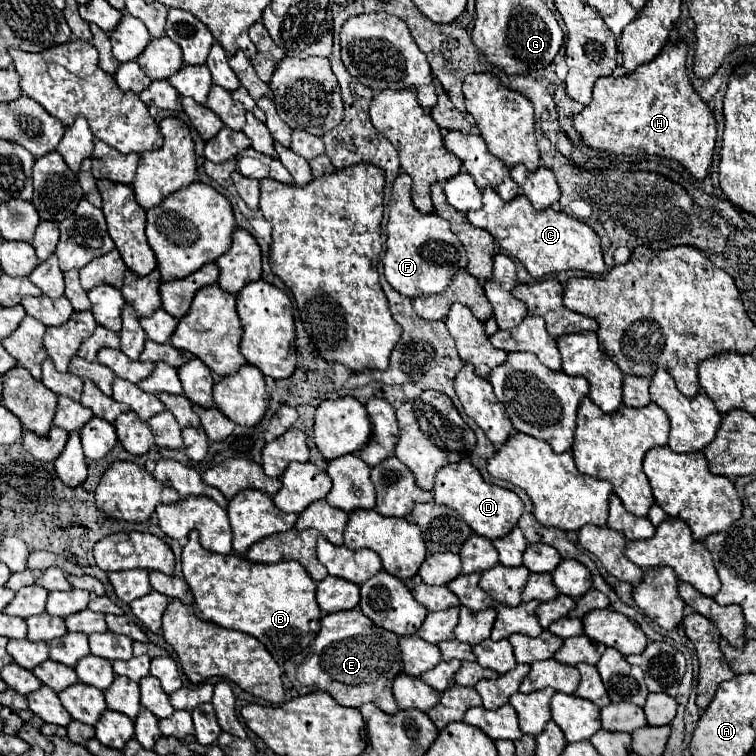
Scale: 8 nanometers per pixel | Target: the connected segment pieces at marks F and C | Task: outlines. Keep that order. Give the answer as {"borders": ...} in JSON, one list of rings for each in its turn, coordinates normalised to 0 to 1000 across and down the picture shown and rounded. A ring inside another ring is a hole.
{"borders":[[[[528,230],[515,262],[512,294],[512,333],[507,341],[512,373],[538,394],[586,386],[607,357],[618,354],[618,333],[612,323],[597,310],[594,296],[578,283],[557,283],[544,267],[544,235]]],[[[639,251],[639,272],[634,278],[618,280],[618,291],[628,302],[644,304],[671,336],[689,344],[694,357],[708,370],[747,357],[769,357],[782,365],[792,365],[800,360],[792,312],[774,294],[747,280],[731,280],[729,275],[708,278],[694,259],[684,259],[679,267],[671,270],[660,262],[657,254]]]]}

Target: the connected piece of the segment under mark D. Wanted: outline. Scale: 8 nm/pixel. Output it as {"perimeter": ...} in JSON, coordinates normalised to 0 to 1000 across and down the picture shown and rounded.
{"perimeter":[[[615,608],[586,616],[578,624],[573,656],[575,656],[578,667],[589,667],[589,669],[604,675],[607,683],[623,696],[626,704],[631,704],[634,709],[642,709],[647,714],[673,706],[676,698],[684,696],[684,688],[692,680],[692,664],[687,661],[687,656],[681,651],[642,638],[639,630],[634,627],[634,622]]]}

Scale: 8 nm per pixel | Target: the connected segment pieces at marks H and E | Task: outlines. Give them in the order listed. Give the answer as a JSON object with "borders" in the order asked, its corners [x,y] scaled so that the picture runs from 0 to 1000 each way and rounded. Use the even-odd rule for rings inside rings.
{"borders":[[[[885,56],[869,77],[845,87],[824,103],[792,103],[784,116],[784,132],[758,156],[774,193],[811,206],[877,206],[903,217],[919,238],[938,230],[940,206],[948,183],[948,164],[938,140],[917,119],[909,90],[909,58]]],[[[475,804],[427,815],[422,828],[425,833],[406,860],[374,878],[374,889],[388,910],[396,918],[417,913],[435,915],[454,934],[475,937],[483,929],[493,929],[512,944],[525,942],[528,931],[522,929],[517,905],[522,894],[530,892],[528,841],[496,828]]]]}

